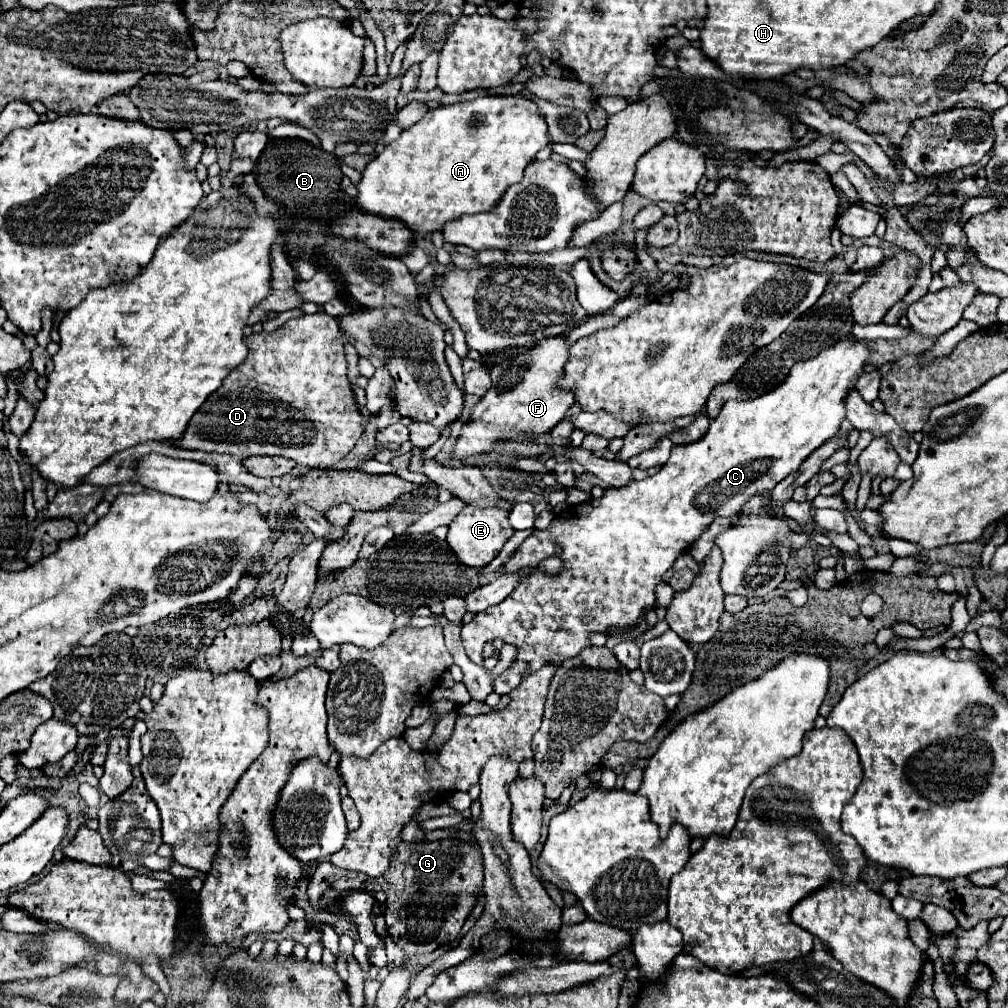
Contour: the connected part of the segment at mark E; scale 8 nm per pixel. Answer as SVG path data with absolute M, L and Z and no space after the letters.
M465 505L463 507L463 511L449 525L449 533L447 533L447 543L455 551L455 555L459 557L459 561L463 565L481 569L481 567L489 565L499 555L499 551L503 549L503 545L515 533L515 529L509 525L507 515L509 515L509 511L503 509L503 507L499 507L499 505L493 505L493 507Z

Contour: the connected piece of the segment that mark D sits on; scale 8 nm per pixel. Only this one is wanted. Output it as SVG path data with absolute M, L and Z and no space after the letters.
M323 311L289 319L275 331L261 331L245 337L249 357L229 373L215 393L191 417L185 435L165 441L179 449L197 449L207 453L229 453L239 459L251 455L279 455L309 467L329 469L337 465L363 435L363 415L355 405L355 395L347 379L347 361L343 341L335 319Z

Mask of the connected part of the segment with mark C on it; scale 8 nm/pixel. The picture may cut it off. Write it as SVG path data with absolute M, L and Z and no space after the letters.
M855 339L837 341L833 347L823 349L817 357L793 365L789 377L773 391L753 401L727 401L699 441L673 445L669 461L655 475L645 477L643 481L629 481L625 487L607 487L601 499L569 505L551 521L545 531L533 529L533 533L505 563L505 571L515 573L517 569L537 565L537 561L557 555L555 545L561 545L563 553L559 557L565 561L561 575L543 577L543 573L533 573L533 577L521 581L521 585L505 601L485 609L483 615L477 615L471 623L461 627L465 653L477 665L483 663L481 651L485 641L503 639L505 643L519 647L517 661L493 683L495 693L507 695L513 691L519 685L525 665L529 665L533 671L545 663L561 665L565 659L579 655L579 651L589 645L589 633L601 631L611 635L627 625L635 625L645 609L655 607L655 585L661 583L665 571L673 567L679 553L689 549L689 545L699 539L715 515L739 515L739 509L749 497L773 489L781 479L797 471L817 447L839 431L841 421L845 419L847 395L851 389L855 389L855 383L865 373L871 353L873 349L869 345L863 345Z

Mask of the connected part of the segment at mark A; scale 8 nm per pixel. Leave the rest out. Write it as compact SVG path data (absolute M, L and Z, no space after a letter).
M483 95L483 97L477 97L473 101L463 101L463 103L453 103L453 105L439 105L435 109L429 109L425 113L425 117L411 125L409 129L403 129L399 139L389 143L363 171L363 179L361 183L357 185L359 189L359 197L357 197L357 203L361 205L361 209L365 209L367 213L373 213L373 215L381 215L381 217L387 217L387 219L399 219L403 221L411 231L415 233L427 233L427 231L435 231L435 229L443 229L443 225L451 219L457 219L465 213L481 213L481 211L489 211L493 209L501 195L507 191L507 187L511 187L513 183L521 181L523 177L523 169L535 159L537 151L543 149L545 145L549 143L549 135L547 135L547 123L545 123L545 117L539 113L539 107L535 101L527 99L527 97L521 97L519 95Z

